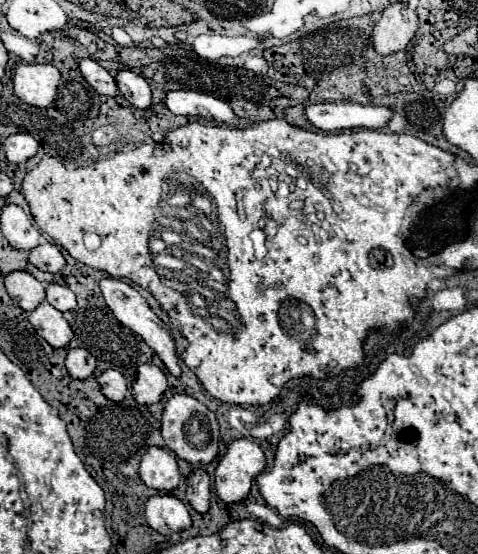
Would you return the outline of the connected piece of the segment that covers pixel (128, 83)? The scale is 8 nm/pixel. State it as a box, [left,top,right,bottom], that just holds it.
[116,70,152,108]

